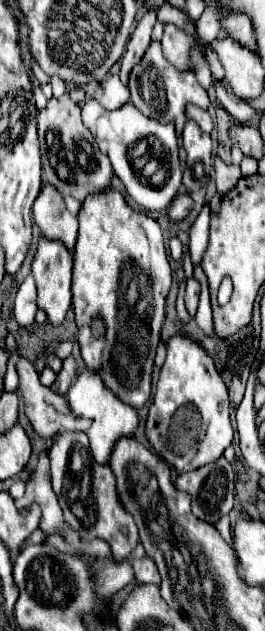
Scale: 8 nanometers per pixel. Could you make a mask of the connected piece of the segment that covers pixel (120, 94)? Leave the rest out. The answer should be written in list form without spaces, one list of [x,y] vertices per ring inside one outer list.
[[[108,75],[100,83],[100,89],[96,91],[96,99],[102,103],[104,109],[114,111],[114,109],[120,109],[122,105],[126,105],[130,101],[130,91],[120,81],[118,75]]]

